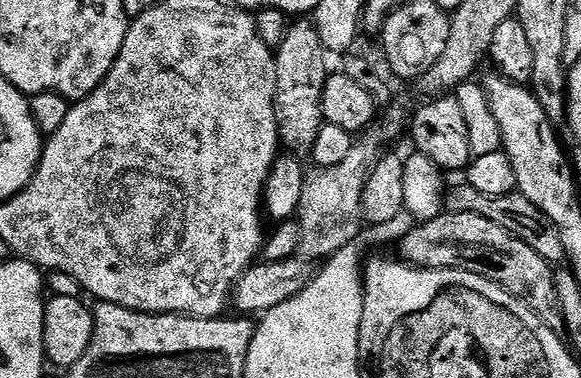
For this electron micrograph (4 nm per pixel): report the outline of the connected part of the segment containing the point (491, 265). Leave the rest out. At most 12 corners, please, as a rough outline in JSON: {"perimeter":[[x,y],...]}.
{"perimeter":[[442,212],[397,244],[420,270],[464,270],[564,329],[555,270],[476,214]]}

